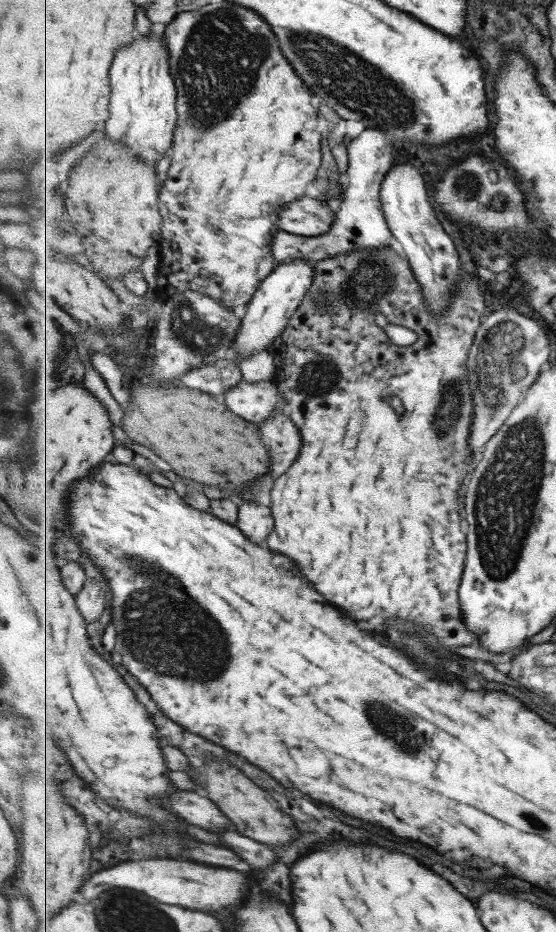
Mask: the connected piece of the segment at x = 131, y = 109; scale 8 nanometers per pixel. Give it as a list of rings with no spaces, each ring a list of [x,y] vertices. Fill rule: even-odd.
[[[153,25],[151,33],[137,36],[131,45],[123,45],[115,55],[110,70],[110,119],[105,132],[112,140],[123,141],[130,152],[144,162],[155,164],[174,145],[178,127],[178,85],[171,72],[171,51],[167,45],[164,27]]]

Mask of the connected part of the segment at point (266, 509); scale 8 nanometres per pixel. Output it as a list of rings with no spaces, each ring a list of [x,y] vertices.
[[[242,502],[238,510],[237,527],[255,543],[267,542],[275,528],[275,517],[270,505]]]

